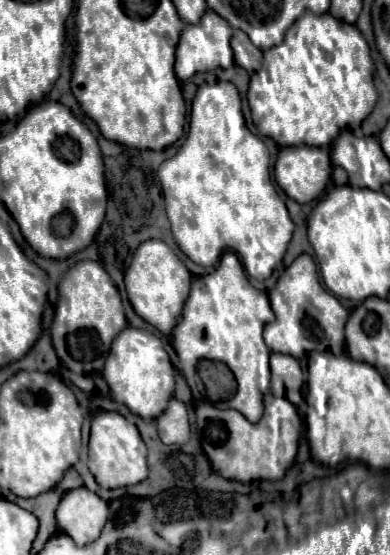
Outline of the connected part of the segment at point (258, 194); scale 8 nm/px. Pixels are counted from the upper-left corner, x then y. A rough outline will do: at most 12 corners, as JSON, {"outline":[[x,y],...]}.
{"outline":[[232,83],[160,165],[188,259],[268,279],[294,223]]}

